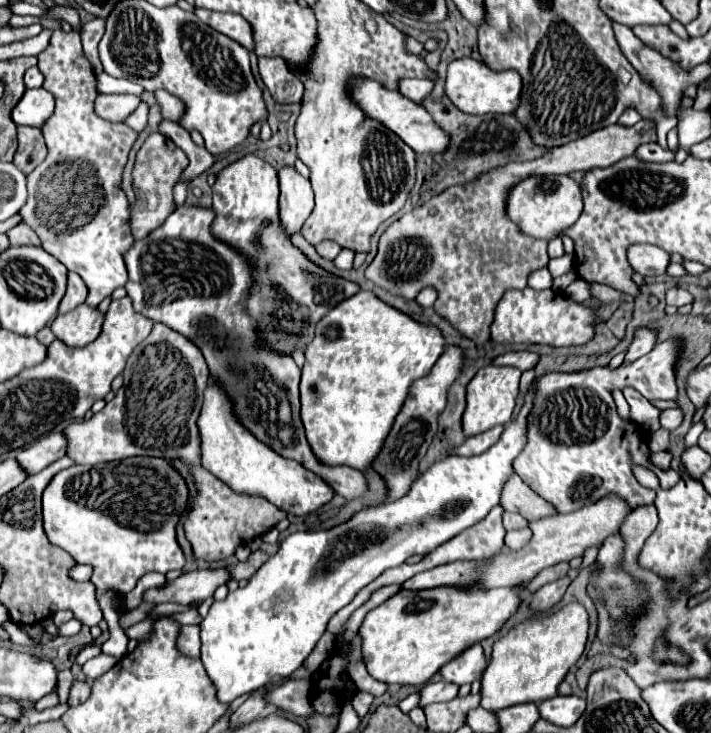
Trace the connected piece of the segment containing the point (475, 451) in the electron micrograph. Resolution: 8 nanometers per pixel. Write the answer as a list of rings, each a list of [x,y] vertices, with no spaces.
[[[498,425],[498,427],[492,427],[492,429],[484,431],[484,433],[480,433],[480,435],[476,435],[476,437],[470,437],[470,439],[466,439],[466,443],[460,445],[454,453],[466,455],[466,457],[470,457],[470,455],[480,455],[480,453],[484,453],[486,449],[490,449],[490,447],[500,439],[502,429],[504,429],[504,427]]]

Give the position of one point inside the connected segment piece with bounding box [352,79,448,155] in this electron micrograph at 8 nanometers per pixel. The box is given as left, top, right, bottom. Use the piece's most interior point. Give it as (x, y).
(410, 121)

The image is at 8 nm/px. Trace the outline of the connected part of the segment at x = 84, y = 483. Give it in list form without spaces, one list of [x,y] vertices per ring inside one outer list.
[[[128,457],[124,461],[110,461],[104,465],[72,465],[70,469],[54,475],[44,489],[42,513],[48,539],[68,551],[78,563],[90,563],[94,567],[90,581],[98,589],[98,601],[110,627],[110,639],[102,645],[102,653],[120,659],[126,655],[128,645],[128,637],[118,625],[120,613],[112,609],[112,597],[126,595],[148,571],[166,573],[170,569],[184,567],[186,557],[176,541],[176,525],[188,509],[188,499],[190,491],[186,479],[172,467],[172,461],[164,457]]]

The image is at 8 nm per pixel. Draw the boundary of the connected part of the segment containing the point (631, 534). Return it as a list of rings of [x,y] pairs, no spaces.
[[[654,503],[652,505],[642,505],[626,521],[628,523],[624,523],[622,529],[620,529],[622,539],[624,539],[622,563],[624,563],[624,569],[628,573],[640,573],[642,569],[638,567],[636,559],[638,559],[638,553],[640,553],[644,541],[652,535],[658,525],[656,505]]]

